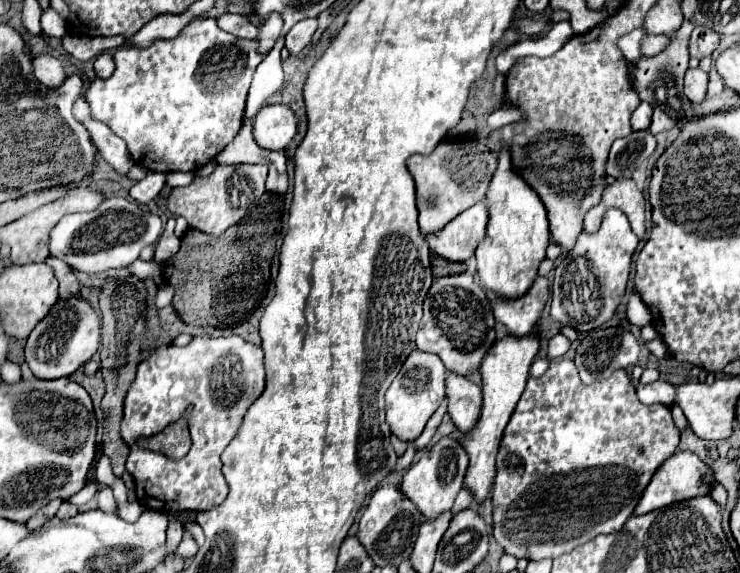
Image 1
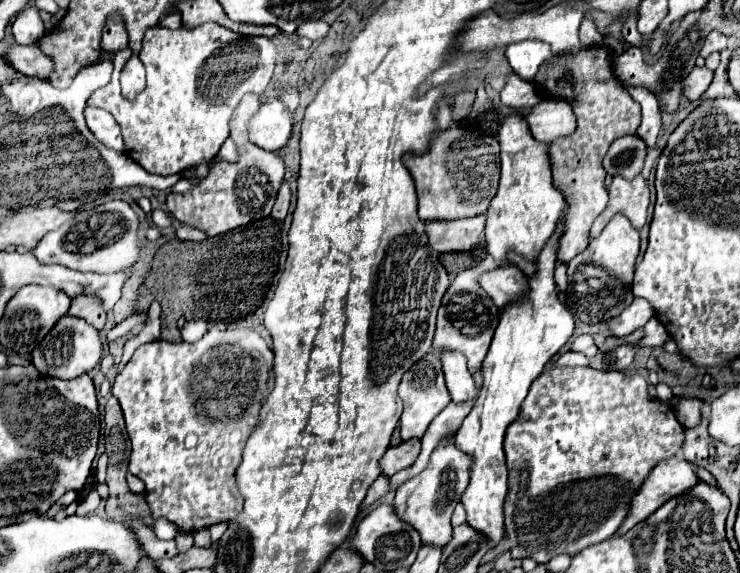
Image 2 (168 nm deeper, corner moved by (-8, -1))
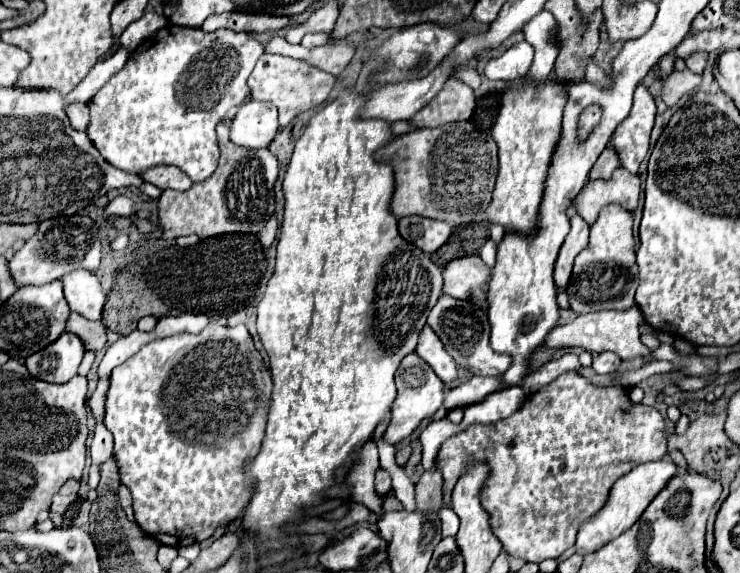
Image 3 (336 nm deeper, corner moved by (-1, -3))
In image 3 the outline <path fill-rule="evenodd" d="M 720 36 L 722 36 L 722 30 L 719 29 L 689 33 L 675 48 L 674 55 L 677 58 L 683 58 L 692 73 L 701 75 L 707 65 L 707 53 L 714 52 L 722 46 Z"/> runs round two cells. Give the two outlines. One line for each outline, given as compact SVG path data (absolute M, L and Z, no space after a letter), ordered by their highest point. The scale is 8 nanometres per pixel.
M703 30L703 32L689 33L677 48L674 55L677 58L687 58L687 55L693 54L694 51L714 52L722 46L720 42L722 30Z
M694 51L693 54L687 55L687 58L684 58L685 65L692 71L694 74L701 75L704 68L707 65L708 54L704 51Z

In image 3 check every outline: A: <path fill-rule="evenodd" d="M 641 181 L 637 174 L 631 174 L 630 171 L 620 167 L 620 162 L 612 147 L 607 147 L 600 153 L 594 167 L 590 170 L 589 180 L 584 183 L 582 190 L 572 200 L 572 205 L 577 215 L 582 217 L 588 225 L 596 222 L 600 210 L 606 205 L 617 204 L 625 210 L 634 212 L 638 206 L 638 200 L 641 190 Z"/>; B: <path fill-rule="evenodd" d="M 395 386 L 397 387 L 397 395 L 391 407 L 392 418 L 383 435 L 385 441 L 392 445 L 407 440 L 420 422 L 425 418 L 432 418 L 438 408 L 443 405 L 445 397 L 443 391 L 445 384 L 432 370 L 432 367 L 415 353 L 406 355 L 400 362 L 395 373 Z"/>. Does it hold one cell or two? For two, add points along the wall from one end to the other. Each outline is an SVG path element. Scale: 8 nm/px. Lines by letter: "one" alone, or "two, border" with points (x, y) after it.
A: two, border (619, 167), (607, 178), (589, 179)
B: one

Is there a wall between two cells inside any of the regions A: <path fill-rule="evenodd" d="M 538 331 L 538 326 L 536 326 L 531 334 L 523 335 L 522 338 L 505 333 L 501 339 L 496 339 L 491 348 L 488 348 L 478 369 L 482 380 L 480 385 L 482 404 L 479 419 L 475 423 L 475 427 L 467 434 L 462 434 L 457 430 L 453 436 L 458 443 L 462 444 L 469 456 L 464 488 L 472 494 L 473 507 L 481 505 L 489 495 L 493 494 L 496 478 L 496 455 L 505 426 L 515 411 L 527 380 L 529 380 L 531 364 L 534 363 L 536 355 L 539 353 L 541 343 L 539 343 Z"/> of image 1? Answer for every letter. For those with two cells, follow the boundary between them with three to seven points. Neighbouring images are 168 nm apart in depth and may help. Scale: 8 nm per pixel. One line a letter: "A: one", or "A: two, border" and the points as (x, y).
A: one

